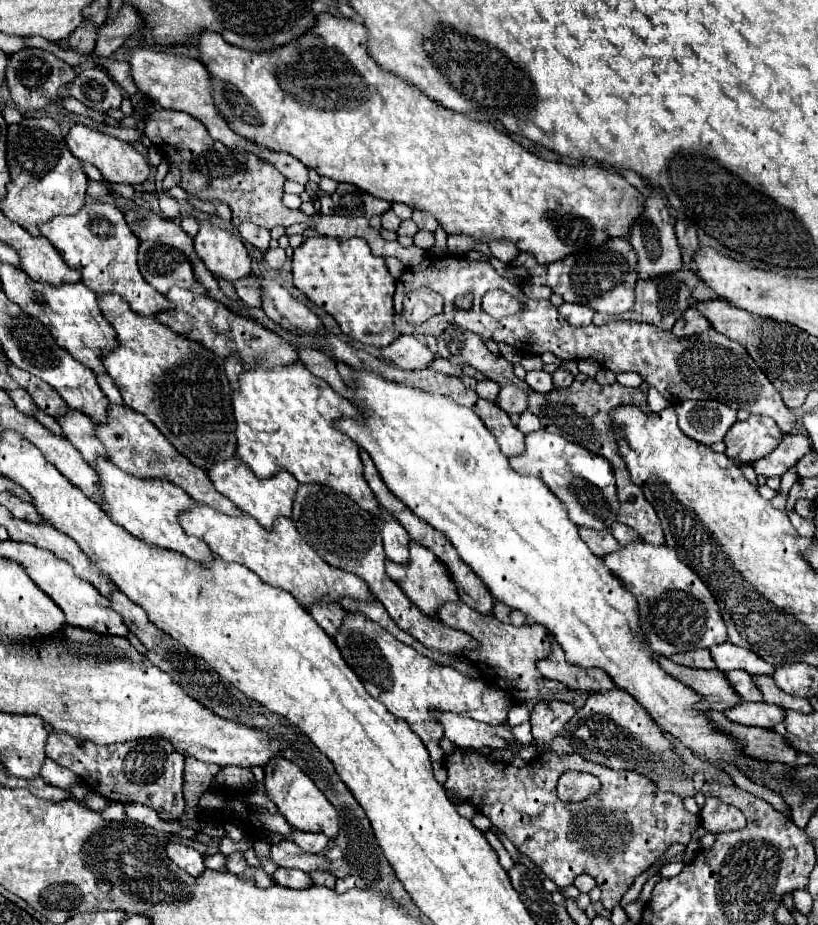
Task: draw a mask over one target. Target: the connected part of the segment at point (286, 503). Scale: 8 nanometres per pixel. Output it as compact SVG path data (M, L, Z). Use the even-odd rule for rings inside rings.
M231 458L227 462L219 462L209 470L209 478L217 492L227 496L235 506L239 506L245 514L253 516L263 528L273 528L277 516L291 518L293 512L293 492L297 492L299 482L289 472L279 472L273 478L259 480L247 464L239 458Z

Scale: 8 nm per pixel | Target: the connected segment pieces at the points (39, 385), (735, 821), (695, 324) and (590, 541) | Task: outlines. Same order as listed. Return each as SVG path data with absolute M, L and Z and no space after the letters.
M9 364L9 374L13 376L13 380L15 380L21 388L25 388L25 390L33 396L35 404L37 404L45 414L49 414L49 416L53 416L53 418L67 414L69 406L65 404L65 400L63 400L61 396L57 396L57 390L55 390L53 386L45 384L41 378L37 378L37 376L33 376L33 374L29 374L29 372L13 366L13 364Z
M707 796L707 802L699 818L701 818L701 826L711 834L745 828L745 818L741 816L741 810L729 804L721 804L717 798L711 796Z
M689 308L689 310L681 316L681 320L677 320L677 324L673 326L671 332L673 332L677 338L685 338L685 336L701 334L701 332L705 332L709 326L711 326L711 324L709 324L695 308Z
M579 528L581 538L585 540L585 544L591 548L591 552L595 552L599 558L607 556L609 552L617 552L619 542L613 538L613 534L609 530L597 532L597 530L589 530L589 528Z

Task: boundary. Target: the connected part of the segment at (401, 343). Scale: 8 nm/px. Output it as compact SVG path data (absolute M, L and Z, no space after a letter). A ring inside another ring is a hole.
M405 334L393 340L393 344L381 348L381 356L403 370L427 368L427 364L435 358L435 354L431 354L423 342L419 342L415 336Z

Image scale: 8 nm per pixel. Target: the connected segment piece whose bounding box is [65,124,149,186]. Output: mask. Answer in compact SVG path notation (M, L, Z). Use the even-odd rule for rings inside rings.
M75 124L75 126L71 126L69 134L65 136L65 144L67 144L69 152L75 158L97 166L101 170L103 178L109 180L109 182L135 186L135 184L143 184L147 180L147 176L149 176L149 164L147 164L147 160L131 144L121 142L117 138L111 138L111 136L107 136L103 132L97 132L97 130L91 130L87 126Z

